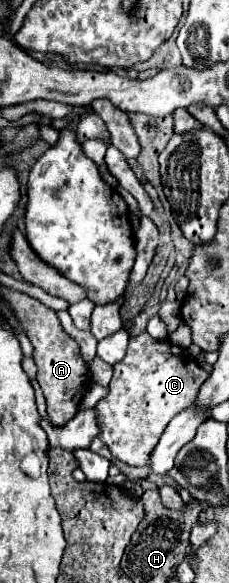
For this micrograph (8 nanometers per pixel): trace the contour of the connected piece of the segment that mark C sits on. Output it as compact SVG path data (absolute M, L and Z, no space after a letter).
M141 333L137 337L129 339L129 349L123 361L113 365L113 379L109 383L109 395L99 401L97 417L101 425L101 435L99 439L111 449L113 457L135 467L149 467L151 465L151 453L155 445L159 443L159 437L163 435L167 423L175 413L179 413L183 407L193 405L199 393L199 387L203 381L209 377L209 373L197 363L191 353L171 341L155 341L149 333Z

